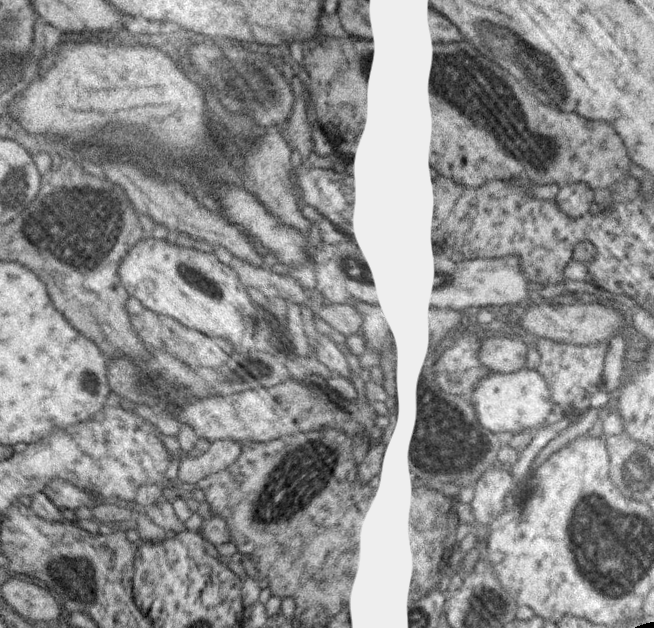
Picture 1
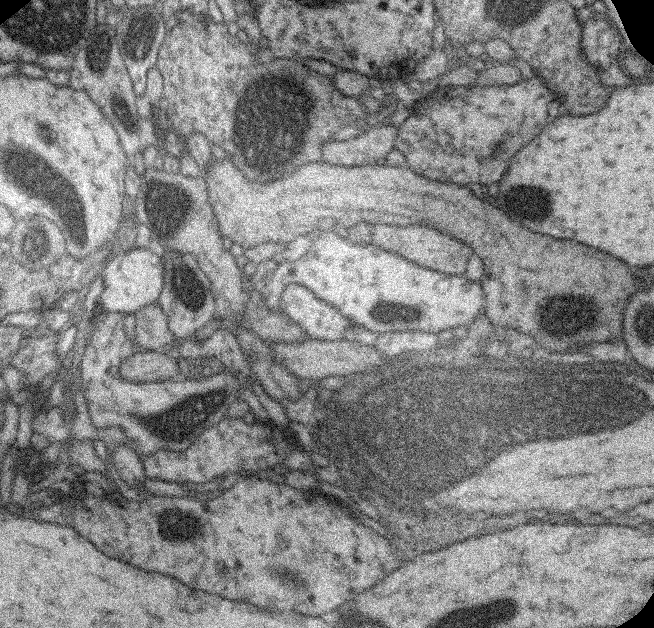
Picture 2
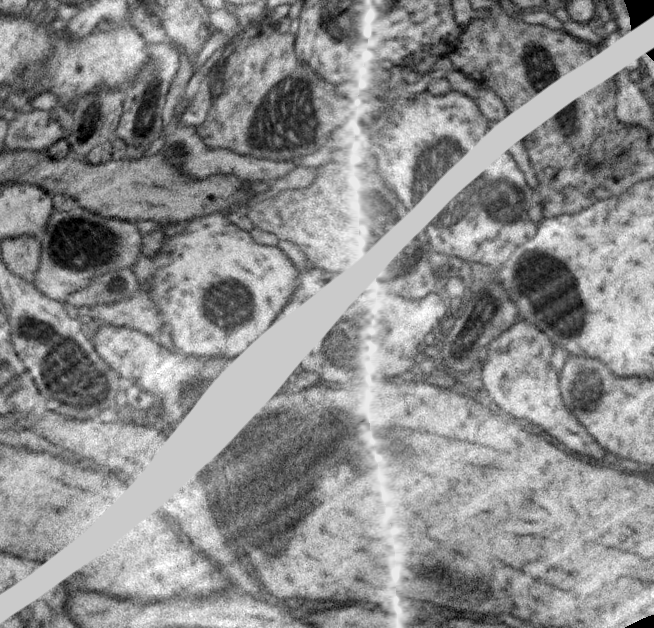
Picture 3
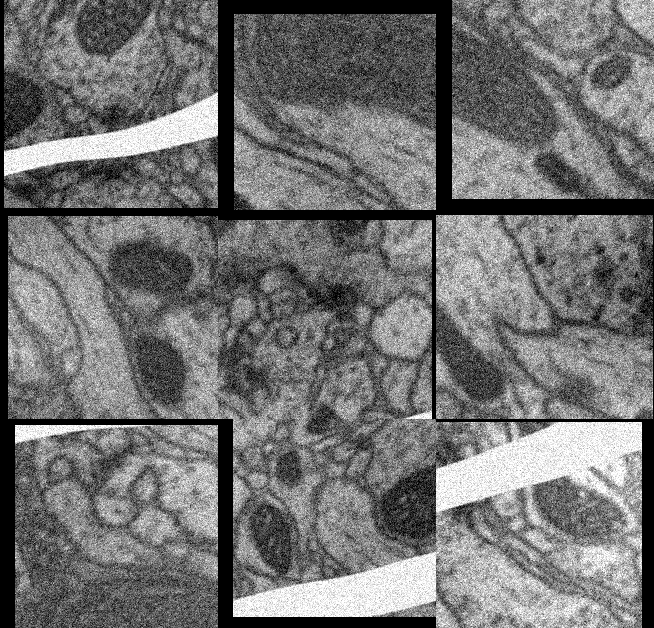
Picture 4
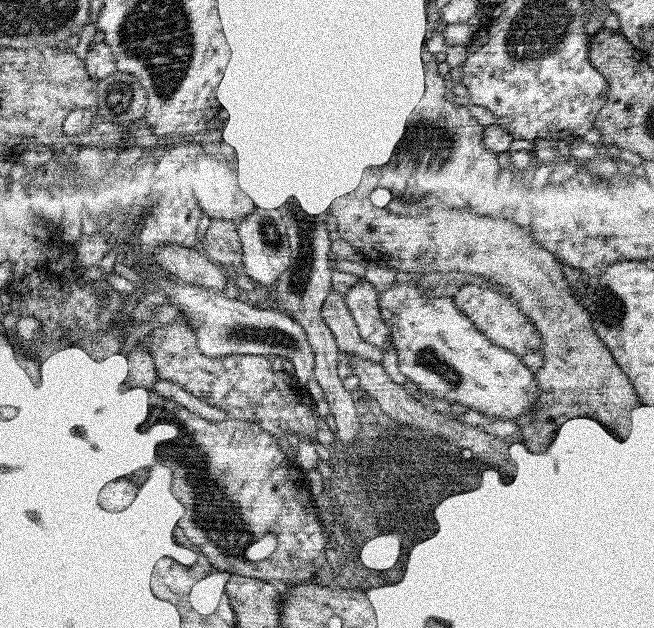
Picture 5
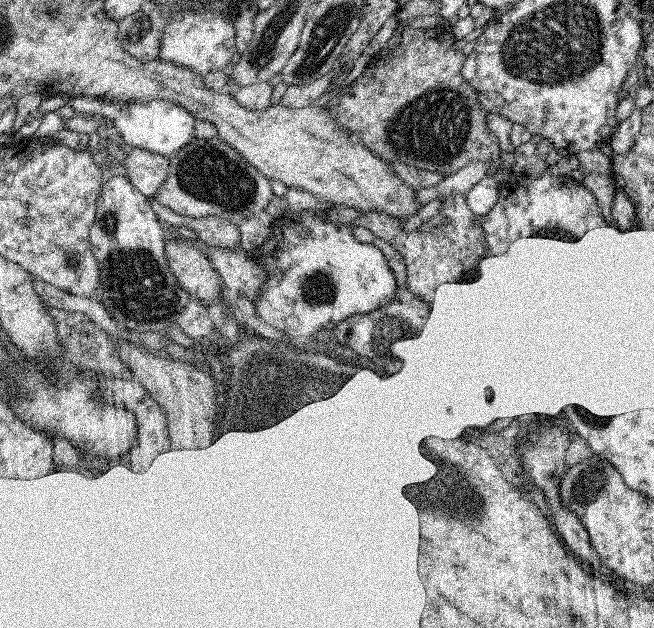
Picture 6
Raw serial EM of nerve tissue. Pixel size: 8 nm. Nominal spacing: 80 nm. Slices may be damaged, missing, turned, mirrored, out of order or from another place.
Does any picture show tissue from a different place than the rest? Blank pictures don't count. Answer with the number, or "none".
none

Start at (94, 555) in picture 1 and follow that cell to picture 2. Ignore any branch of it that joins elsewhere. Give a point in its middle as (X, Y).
(541, 29)

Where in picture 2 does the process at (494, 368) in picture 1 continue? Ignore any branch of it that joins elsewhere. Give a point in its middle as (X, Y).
(153, 329)

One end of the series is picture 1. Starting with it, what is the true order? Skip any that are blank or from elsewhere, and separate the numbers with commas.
1, 5, 2, 4, 6, 3

